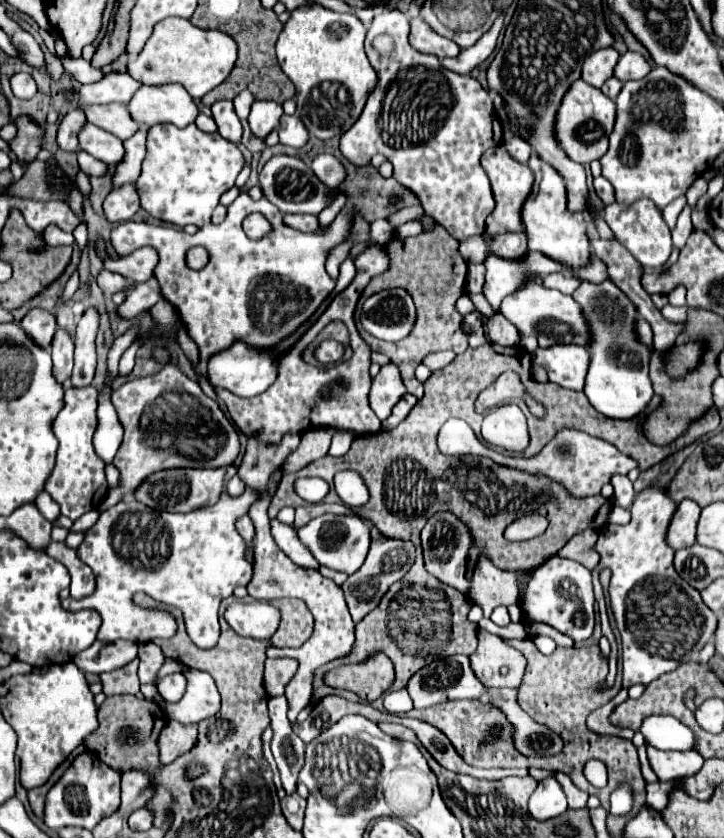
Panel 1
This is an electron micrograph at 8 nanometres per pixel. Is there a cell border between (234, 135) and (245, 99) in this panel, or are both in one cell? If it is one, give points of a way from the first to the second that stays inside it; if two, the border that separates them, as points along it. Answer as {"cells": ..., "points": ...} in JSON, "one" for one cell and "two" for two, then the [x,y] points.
{"cells":"two","points":[[233,100],[237,117],[239,117],[239,119],[242,122]]}

